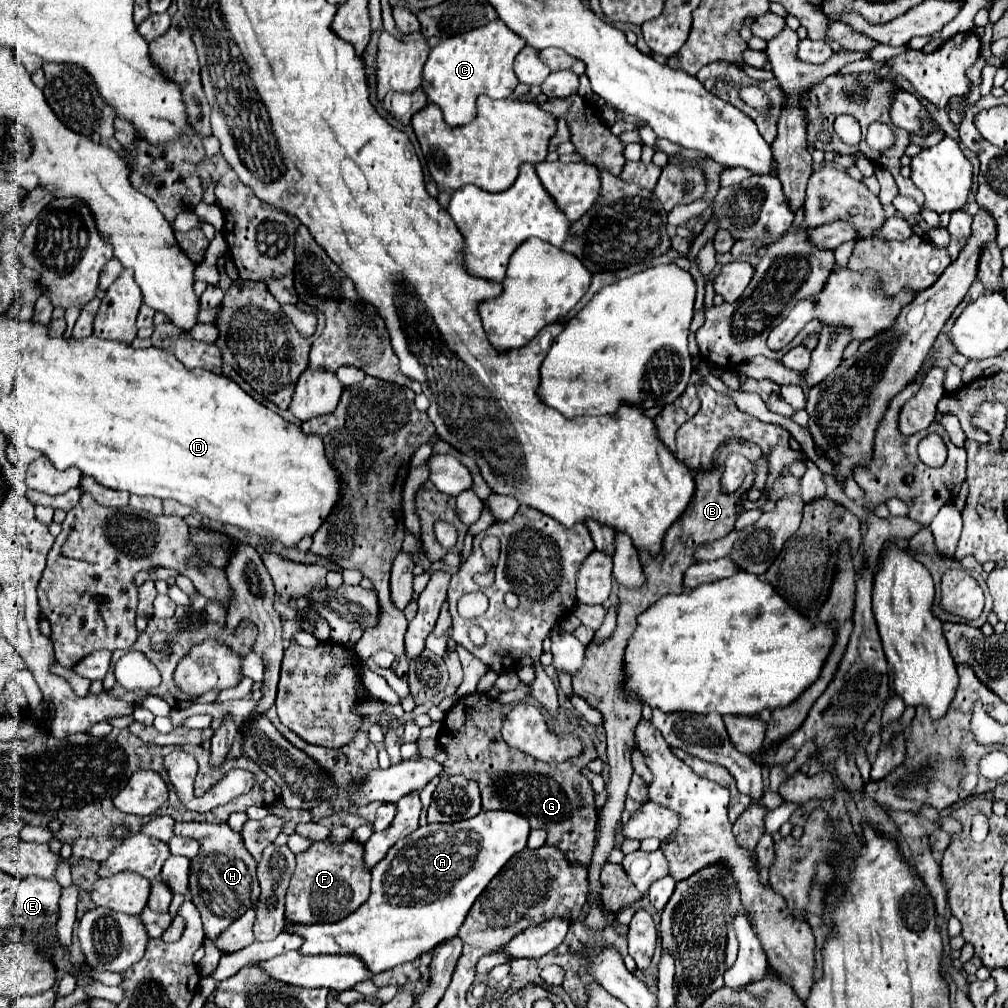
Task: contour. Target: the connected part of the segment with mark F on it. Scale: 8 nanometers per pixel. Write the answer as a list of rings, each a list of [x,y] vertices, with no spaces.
[[[329,841],[313,843],[305,853],[297,855],[297,867],[291,877],[287,889],[287,903],[285,903],[285,917],[297,923],[337,923],[357,911],[369,897],[369,881],[371,871],[363,863],[363,845],[357,841],[347,841],[343,845],[335,845]]]

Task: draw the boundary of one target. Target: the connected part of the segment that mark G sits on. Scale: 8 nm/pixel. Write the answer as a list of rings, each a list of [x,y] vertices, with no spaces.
[[[473,693],[457,701],[457,705],[445,715],[439,733],[439,743],[449,753],[449,759],[443,763],[447,775],[475,779],[481,789],[483,809],[505,809],[527,815],[533,829],[543,827],[547,831],[549,845],[561,849],[571,863],[587,867],[591,863],[597,823],[593,791],[589,781],[581,775],[581,769],[593,759],[595,751],[589,735],[567,709],[561,709],[559,717],[547,717],[547,723],[555,733],[575,733],[585,747],[579,757],[571,757],[563,763],[543,763],[503,741],[501,727],[507,711],[509,705],[499,705],[483,693]]]

